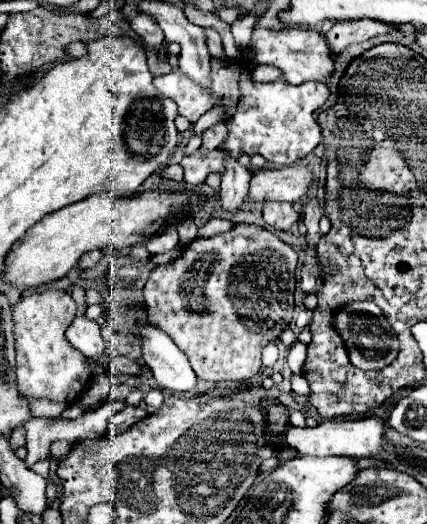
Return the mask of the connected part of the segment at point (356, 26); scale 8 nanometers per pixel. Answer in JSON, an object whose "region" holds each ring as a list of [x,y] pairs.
{"region":[[[348,20],[336,22],[330,32],[326,32],[326,40],[334,54],[340,54],[346,46],[370,40],[374,36],[396,30],[398,24],[380,24],[380,20]]]}

